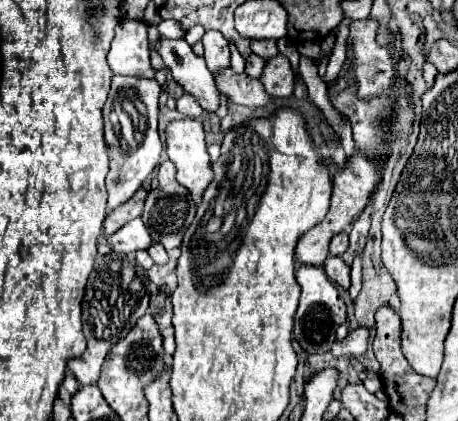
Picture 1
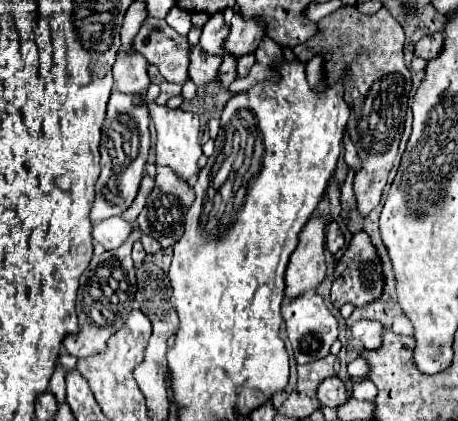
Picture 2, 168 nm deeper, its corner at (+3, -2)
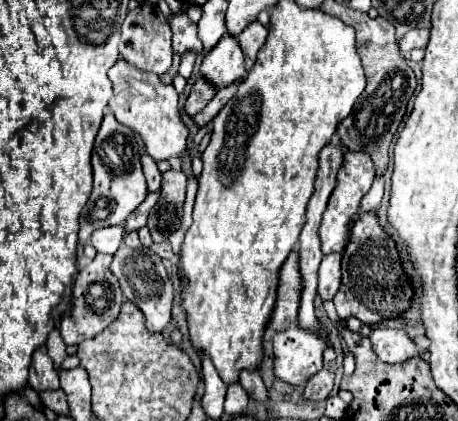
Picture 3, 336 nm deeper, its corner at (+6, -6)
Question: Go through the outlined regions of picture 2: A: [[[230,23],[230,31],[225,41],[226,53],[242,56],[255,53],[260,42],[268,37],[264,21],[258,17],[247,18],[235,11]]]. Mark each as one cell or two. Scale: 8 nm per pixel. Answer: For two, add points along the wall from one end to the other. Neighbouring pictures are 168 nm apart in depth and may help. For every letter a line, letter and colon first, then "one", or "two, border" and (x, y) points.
A: one

